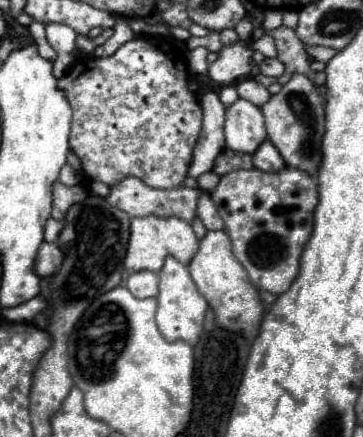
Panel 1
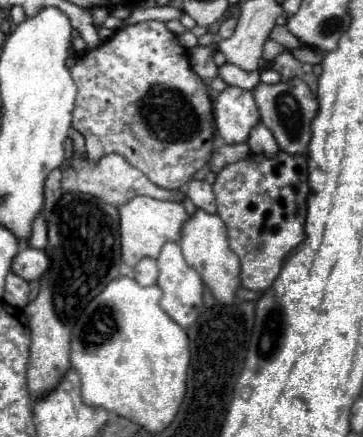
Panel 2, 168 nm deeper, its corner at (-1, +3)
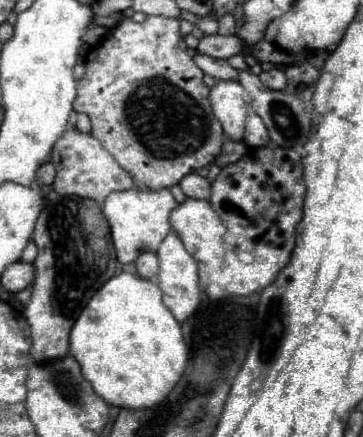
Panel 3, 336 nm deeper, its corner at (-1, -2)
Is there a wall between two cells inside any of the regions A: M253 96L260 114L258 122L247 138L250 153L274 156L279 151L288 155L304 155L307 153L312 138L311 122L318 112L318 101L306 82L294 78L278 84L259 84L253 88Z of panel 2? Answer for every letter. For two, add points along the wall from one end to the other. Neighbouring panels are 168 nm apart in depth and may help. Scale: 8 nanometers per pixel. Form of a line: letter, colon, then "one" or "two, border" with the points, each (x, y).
A: two, border (260, 121), (271, 132), (280, 150)

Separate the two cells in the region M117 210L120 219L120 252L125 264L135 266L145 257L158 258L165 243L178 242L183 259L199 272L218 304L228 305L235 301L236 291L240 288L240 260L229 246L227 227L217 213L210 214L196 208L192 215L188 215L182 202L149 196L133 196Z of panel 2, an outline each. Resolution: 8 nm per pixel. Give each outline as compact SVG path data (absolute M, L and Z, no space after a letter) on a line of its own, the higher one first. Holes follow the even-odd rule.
M133 196L127 203L117 207L121 258L125 264L135 266L145 257L158 258L167 242L178 242L183 223L189 218L182 202L158 200L149 196Z
M196 208L195 212L183 223L178 243L183 259L199 272L203 278L202 281L211 290L218 304L233 303L236 299L236 291L240 288L240 260L229 246L227 227L220 216L217 213L210 214L201 208Z

